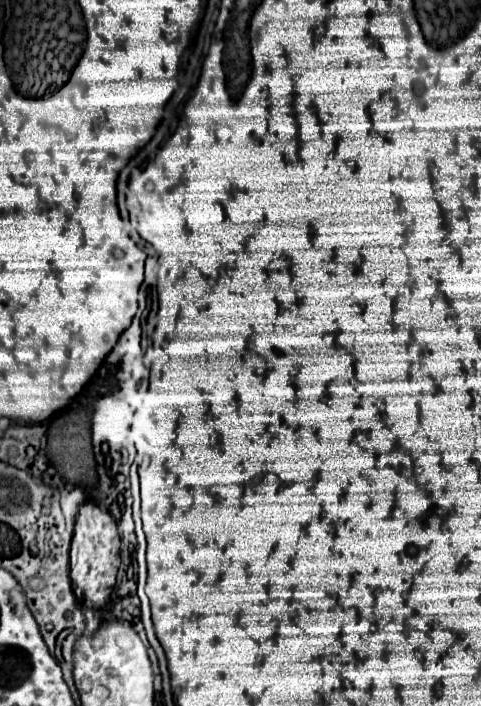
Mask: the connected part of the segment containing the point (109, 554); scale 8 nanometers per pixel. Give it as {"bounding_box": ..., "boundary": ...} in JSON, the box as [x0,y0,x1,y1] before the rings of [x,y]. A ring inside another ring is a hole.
{"bounding_box":[71,502,121,608],"boundary":[[[83,502],[83,506],[79,506],[71,540],[71,580],[79,602],[91,608],[101,608],[107,604],[115,586],[117,568],[121,565],[120,542],[117,522],[105,506],[95,502]]]}

